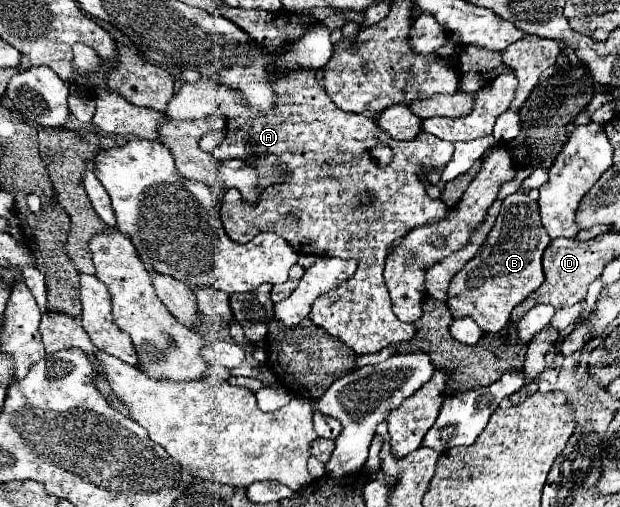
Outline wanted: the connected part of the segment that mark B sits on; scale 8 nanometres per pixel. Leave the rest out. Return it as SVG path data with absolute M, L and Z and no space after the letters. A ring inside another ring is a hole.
M526 193L506 197L482 251L452 277L446 301L450 313L454 317L472 317L486 333L504 329L512 309L542 285L542 253L548 243L550 237L540 223L538 203Z

